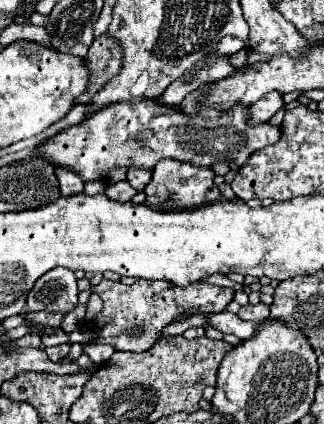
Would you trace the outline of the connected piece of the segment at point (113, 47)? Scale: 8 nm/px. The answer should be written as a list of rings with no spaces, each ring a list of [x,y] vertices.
[[[107,34],[95,38],[85,62],[87,62],[87,68],[91,70],[91,82],[87,90],[79,96],[81,104],[87,104],[109,78],[119,74],[123,54],[121,54],[121,46],[117,38],[109,38]]]

